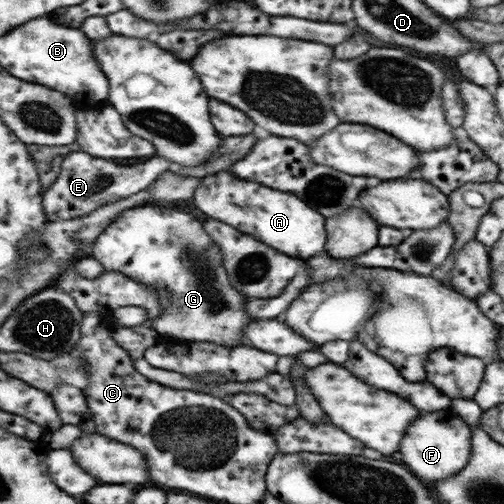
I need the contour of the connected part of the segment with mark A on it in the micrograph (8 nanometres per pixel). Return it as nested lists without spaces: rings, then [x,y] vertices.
[[[218,172],[206,176],[198,194],[194,194],[194,204],[220,222],[238,226],[237,230],[246,235],[253,235],[267,246],[283,254],[296,256],[296,259],[310,259],[316,254],[326,254],[327,231],[322,214],[308,208],[292,193],[282,192],[266,185],[242,180],[230,172]]]

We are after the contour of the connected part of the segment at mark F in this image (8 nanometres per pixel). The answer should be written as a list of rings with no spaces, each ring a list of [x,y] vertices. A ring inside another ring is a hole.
[[[451,407],[440,412],[428,412],[414,422],[410,434],[406,434],[406,442],[402,442],[400,454],[404,456],[404,464],[414,470],[414,474],[424,480],[444,480],[458,474],[470,460],[472,454],[472,431],[469,424]]]

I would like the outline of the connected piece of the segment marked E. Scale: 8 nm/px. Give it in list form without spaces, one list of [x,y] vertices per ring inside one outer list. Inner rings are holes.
[[[72,152],[61,164],[60,176],[43,192],[46,218],[49,221],[69,221],[73,218],[89,216],[106,203],[113,203],[122,198],[132,197],[138,190],[144,190],[150,182],[154,182],[160,174],[170,168],[168,159],[152,156],[152,160],[138,166],[116,166],[114,162],[94,158],[86,152]],[[102,176],[102,180],[100,180]]]

